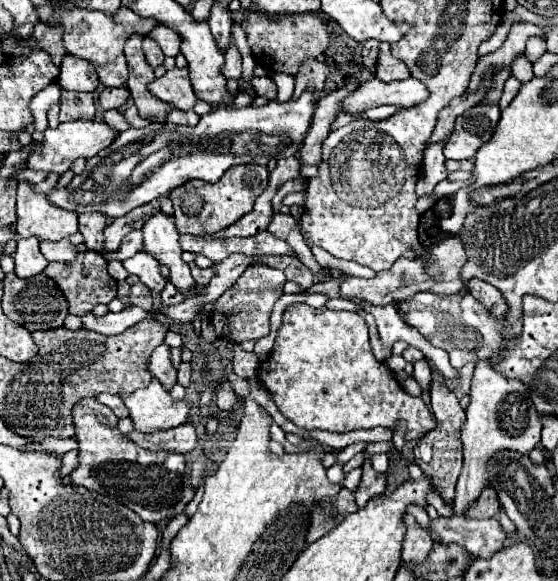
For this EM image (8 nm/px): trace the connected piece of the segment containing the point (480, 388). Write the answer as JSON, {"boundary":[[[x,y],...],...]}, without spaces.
{"boundary":[[[477,362],[473,382],[471,382],[471,402],[467,406],[467,420],[461,426],[463,440],[463,470],[457,480],[457,494],[453,500],[453,510],[457,516],[465,516],[471,504],[477,500],[483,488],[489,486],[487,466],[497,452],[513,450],[529,454],[541,440],[539,414],[529,400],[527,388],[521,380],[509,380],[495,372],[489,362]]]}

